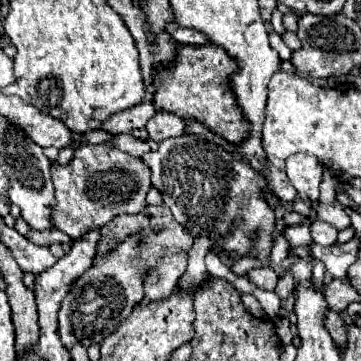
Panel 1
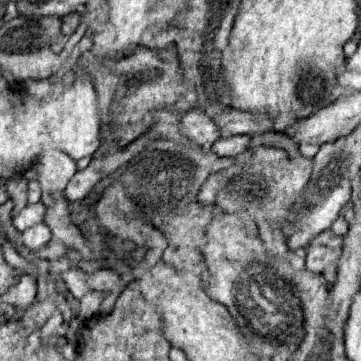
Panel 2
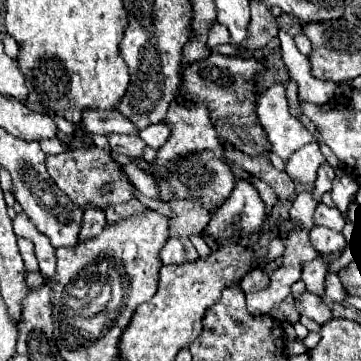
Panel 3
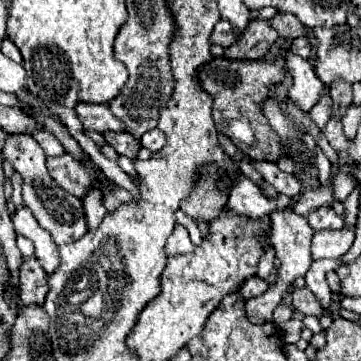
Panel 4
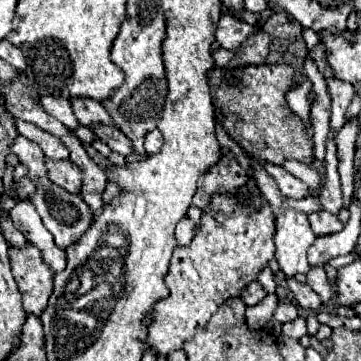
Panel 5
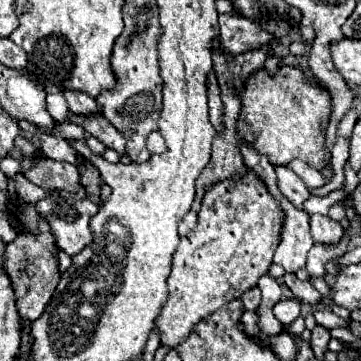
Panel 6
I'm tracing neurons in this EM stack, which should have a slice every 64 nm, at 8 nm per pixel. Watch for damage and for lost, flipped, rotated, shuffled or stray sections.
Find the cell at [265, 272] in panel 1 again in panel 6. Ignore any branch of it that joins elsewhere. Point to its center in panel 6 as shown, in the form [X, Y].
[250, 301]

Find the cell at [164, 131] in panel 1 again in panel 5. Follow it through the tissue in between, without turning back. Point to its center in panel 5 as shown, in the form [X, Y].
[153, 141]

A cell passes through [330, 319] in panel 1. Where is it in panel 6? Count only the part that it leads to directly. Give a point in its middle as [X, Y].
[302, 291]

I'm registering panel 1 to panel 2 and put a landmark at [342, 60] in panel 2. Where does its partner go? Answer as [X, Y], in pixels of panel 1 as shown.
[18, 60]

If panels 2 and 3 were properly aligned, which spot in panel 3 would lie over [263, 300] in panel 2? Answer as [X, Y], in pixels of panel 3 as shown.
[97, 300]

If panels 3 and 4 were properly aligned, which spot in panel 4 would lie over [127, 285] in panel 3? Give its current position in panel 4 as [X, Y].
[127, 285]

